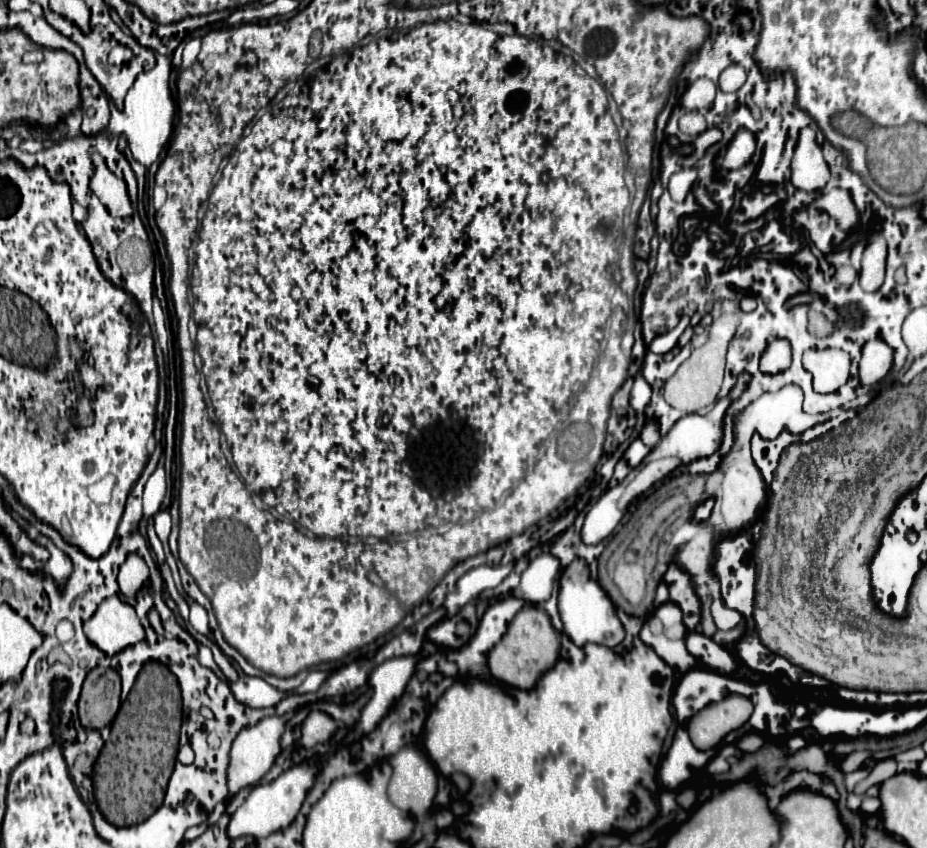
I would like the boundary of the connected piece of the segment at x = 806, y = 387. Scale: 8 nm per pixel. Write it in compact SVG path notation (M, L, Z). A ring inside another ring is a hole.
M800 359L800 363L792 363L791 366L790 366L786 371L783 371L782 373L778 373L778 374L776 374L776 375L769 375L769 374L767 374L767 373L762 373L762 375L768 375L768 387L766 387L766 390L767 390L767 391L768 391L768 389L769 389L769 390L771 389L771 390L773 390L773 391L774 391L774 389L776 390L776 386L778 386L778 382L779 382L779 385L780 385L781 387L782 387L782 385L784 386L784 384L785 384L785 385L787 385L787 384L800 385L800 387L802 387L804 396L814 395L814 393L816 393L816 392L814 392L813 387L812 387L812 376L811 376L810 373L808 373L807 371L804 370L804 368L803 368L803 366L802 366L802 359Z

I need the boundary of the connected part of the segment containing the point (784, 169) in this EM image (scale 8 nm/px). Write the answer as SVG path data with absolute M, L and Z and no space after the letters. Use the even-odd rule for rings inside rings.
M797 139L794 141L794 147L788 147L786 153L784 153L784 149L764 149L762 161L760 161L758 169L756 169L759 182L763 184L779 184L784 181L785 174L791 174L790 166L796 142Z

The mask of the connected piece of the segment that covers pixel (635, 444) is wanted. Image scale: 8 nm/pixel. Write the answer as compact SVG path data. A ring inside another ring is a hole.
M637 438L630 444L624 457L628 465L639 465L646 457L647 453L653 449L653 447L646 447L646 444L642 443L642 441Z

